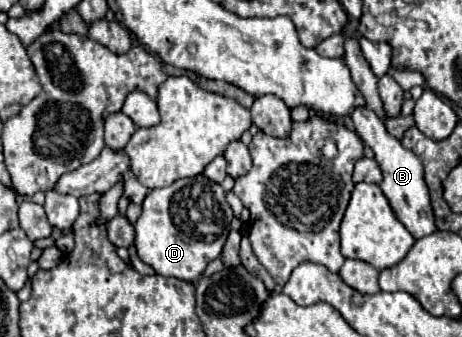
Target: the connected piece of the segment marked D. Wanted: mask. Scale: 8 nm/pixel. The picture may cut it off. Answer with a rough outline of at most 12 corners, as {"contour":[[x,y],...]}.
{"contour":[[202,174],[146,196],[138,258],[196,282],[232,208]]}

